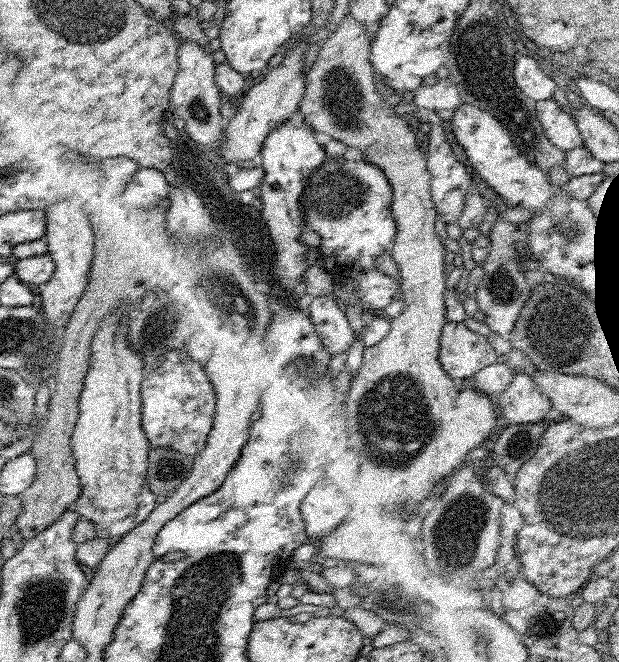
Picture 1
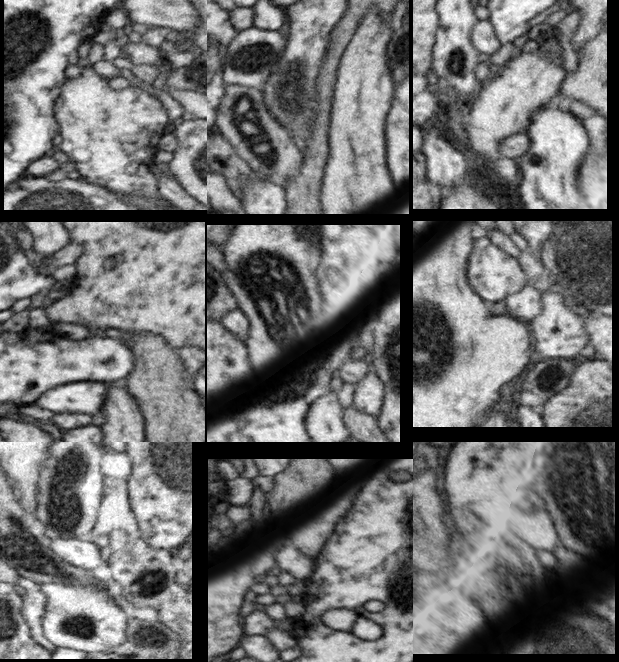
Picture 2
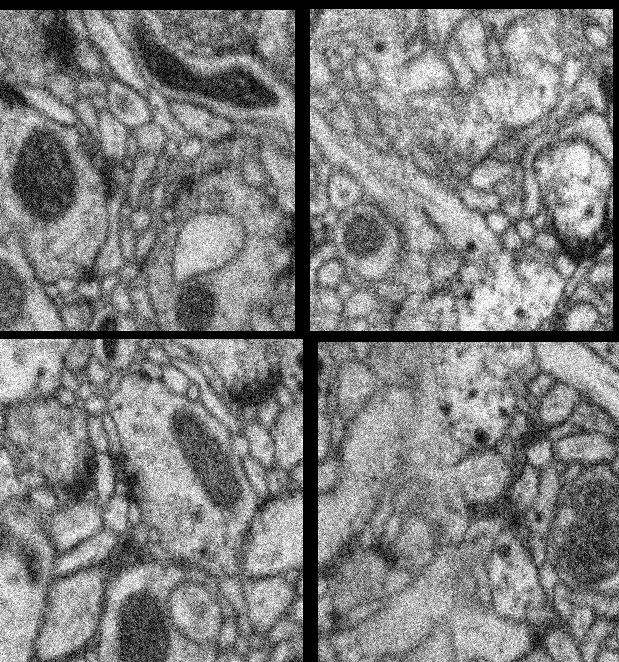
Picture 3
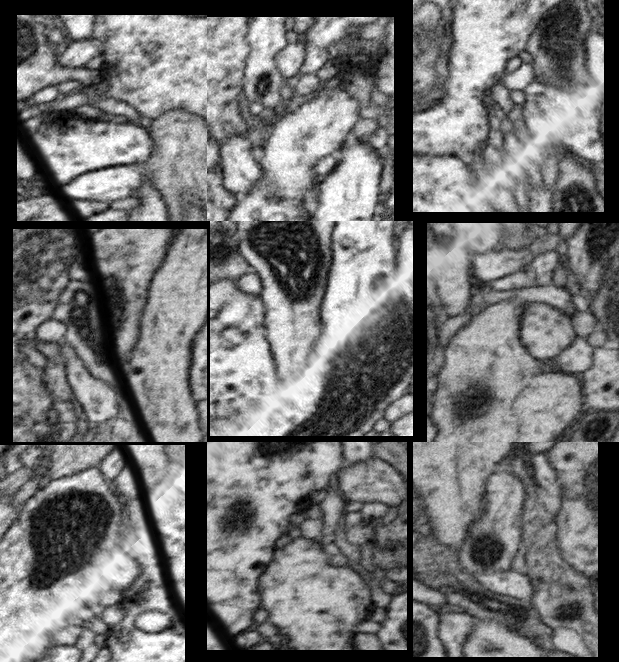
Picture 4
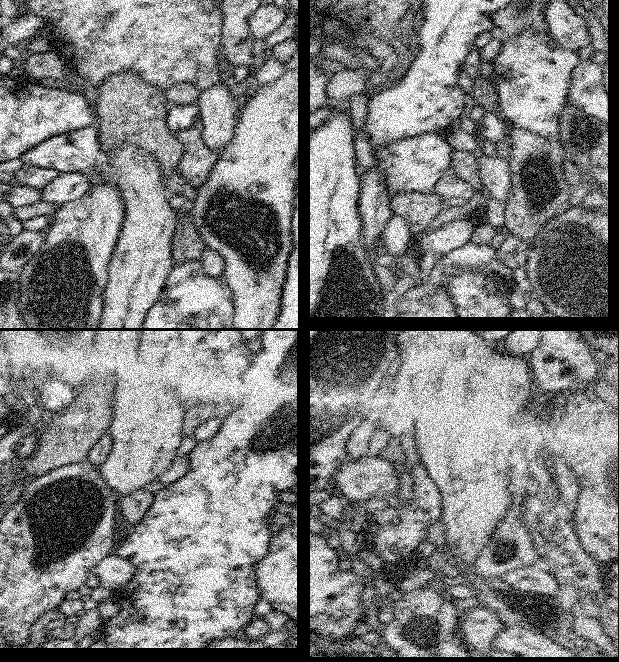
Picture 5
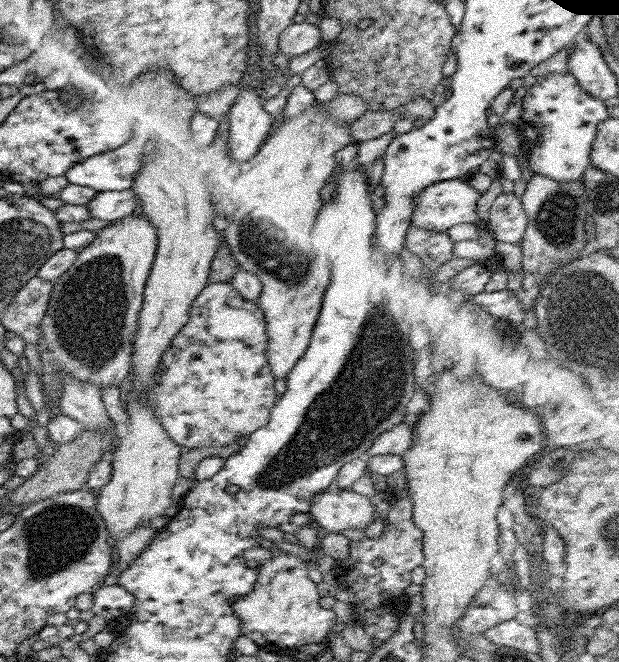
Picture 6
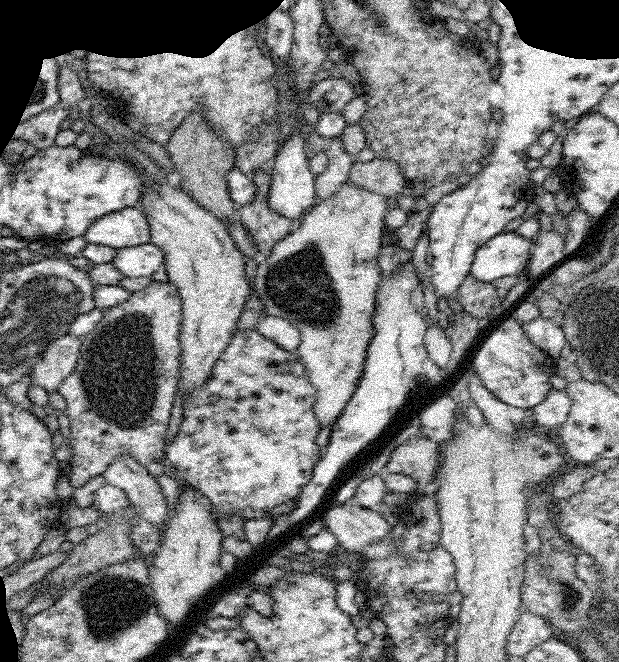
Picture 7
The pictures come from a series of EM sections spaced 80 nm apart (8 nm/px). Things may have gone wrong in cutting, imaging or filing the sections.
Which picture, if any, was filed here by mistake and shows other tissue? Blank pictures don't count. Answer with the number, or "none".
3

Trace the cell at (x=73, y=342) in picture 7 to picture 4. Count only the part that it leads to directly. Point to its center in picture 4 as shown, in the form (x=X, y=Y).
(x=78, y=309)

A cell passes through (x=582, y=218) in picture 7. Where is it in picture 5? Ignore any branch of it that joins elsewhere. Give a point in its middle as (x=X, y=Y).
(x=539, y=190)

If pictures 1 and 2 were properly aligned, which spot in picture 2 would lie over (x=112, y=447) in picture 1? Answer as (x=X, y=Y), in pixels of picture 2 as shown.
(x=361, y=187)

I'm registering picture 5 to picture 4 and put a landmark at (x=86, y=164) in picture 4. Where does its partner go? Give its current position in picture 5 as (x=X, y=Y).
(x=42, y=130)

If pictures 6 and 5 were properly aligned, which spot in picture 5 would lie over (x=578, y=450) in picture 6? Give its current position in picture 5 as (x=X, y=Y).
(x=565, y=396)

